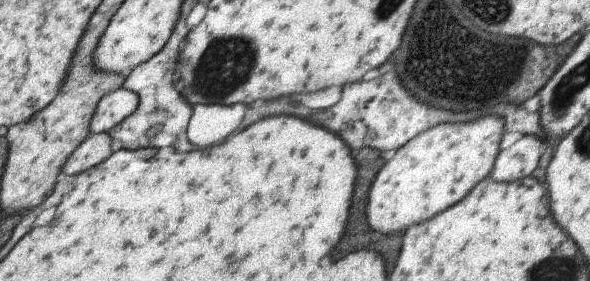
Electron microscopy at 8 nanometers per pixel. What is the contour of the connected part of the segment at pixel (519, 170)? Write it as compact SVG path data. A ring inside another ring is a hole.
M524 135L510 149L500 150L490 171L492 181L522 181L537 171L545 153L545 141L534 135Z

